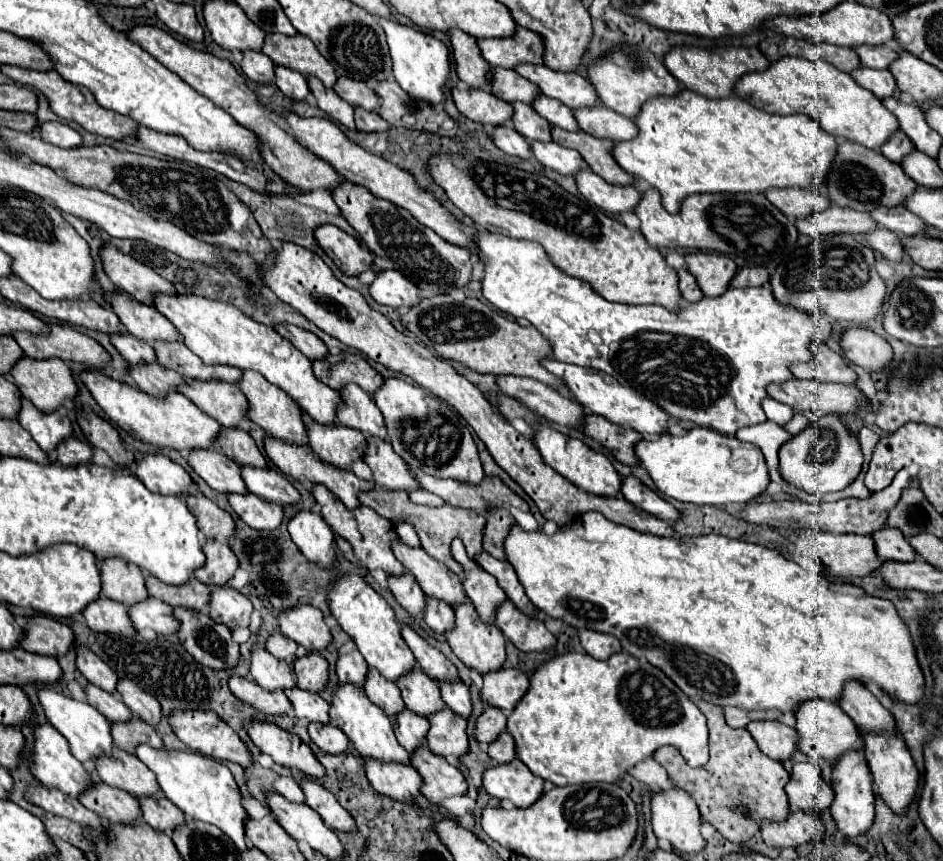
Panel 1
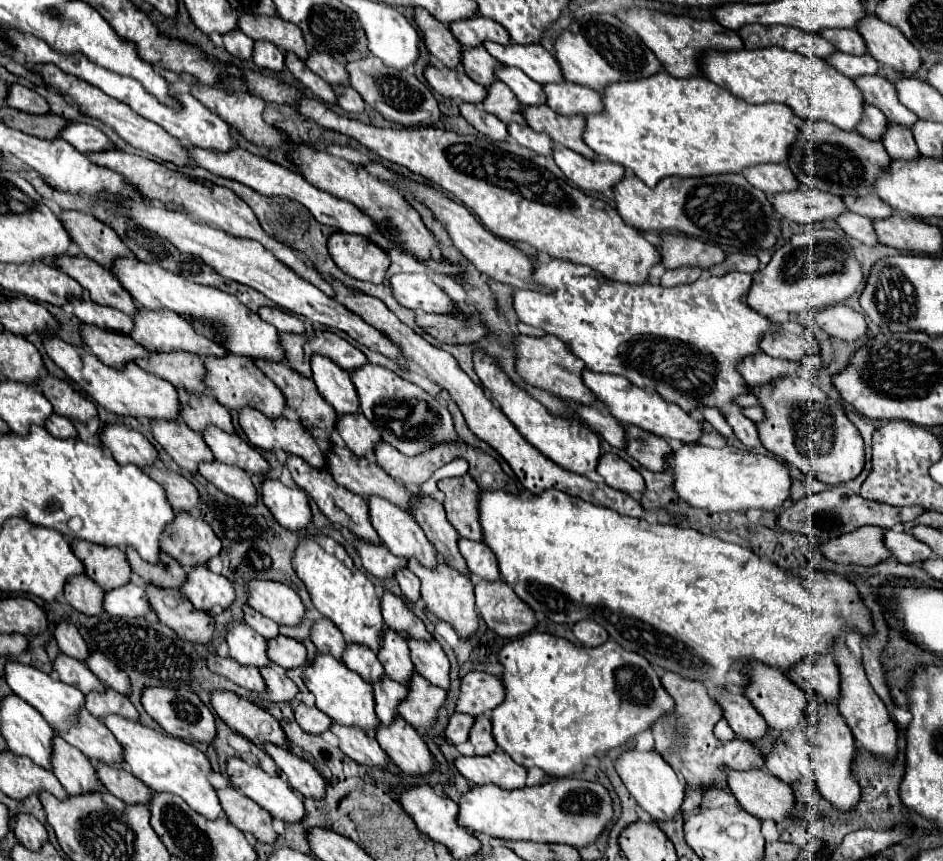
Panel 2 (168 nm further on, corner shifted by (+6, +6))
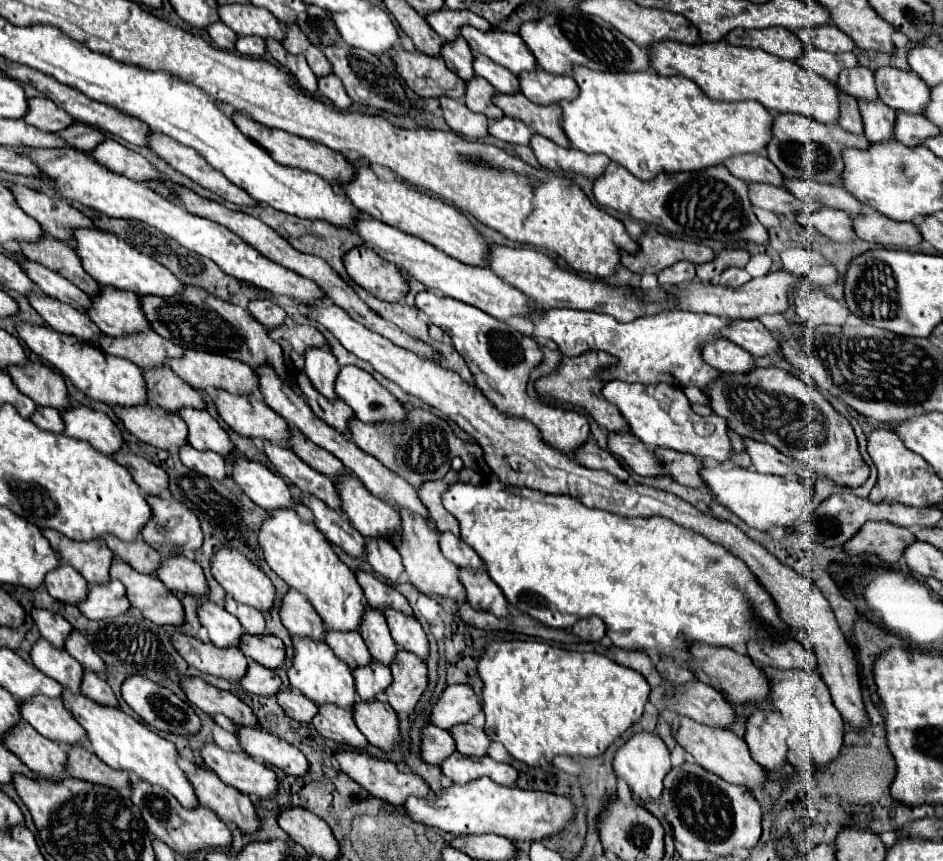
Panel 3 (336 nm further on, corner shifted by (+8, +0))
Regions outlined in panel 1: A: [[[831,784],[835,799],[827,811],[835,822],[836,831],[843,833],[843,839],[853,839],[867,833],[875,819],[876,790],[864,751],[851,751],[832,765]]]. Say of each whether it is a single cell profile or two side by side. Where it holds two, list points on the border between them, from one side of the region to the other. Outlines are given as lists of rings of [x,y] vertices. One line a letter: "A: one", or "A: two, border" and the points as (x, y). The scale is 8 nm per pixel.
A: one

